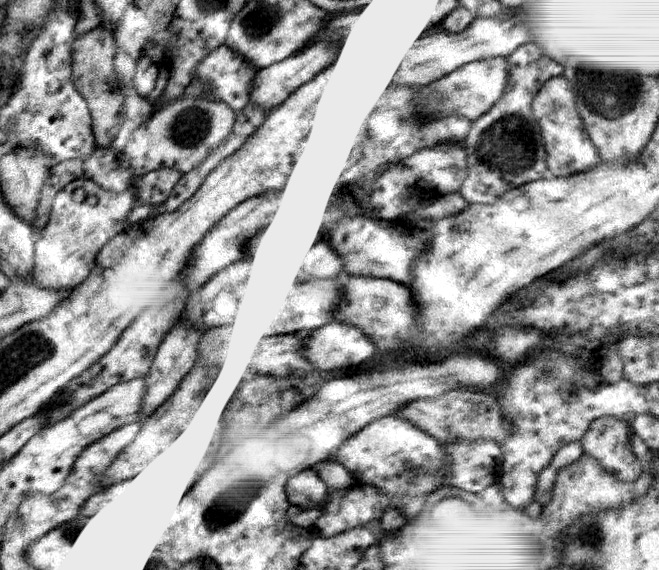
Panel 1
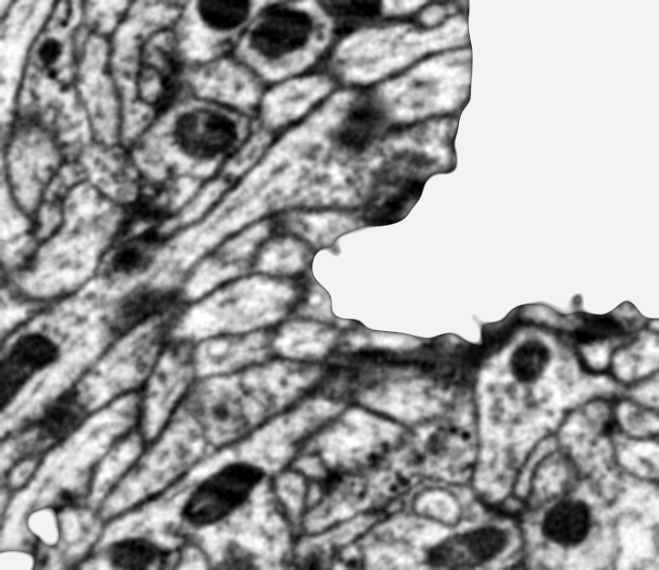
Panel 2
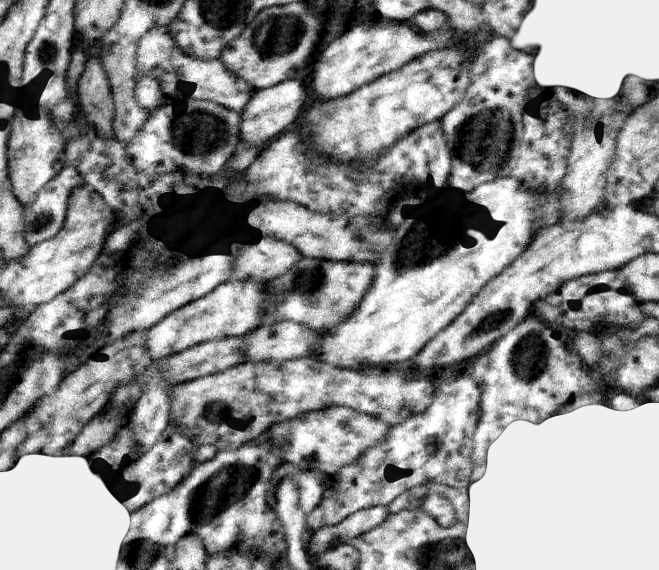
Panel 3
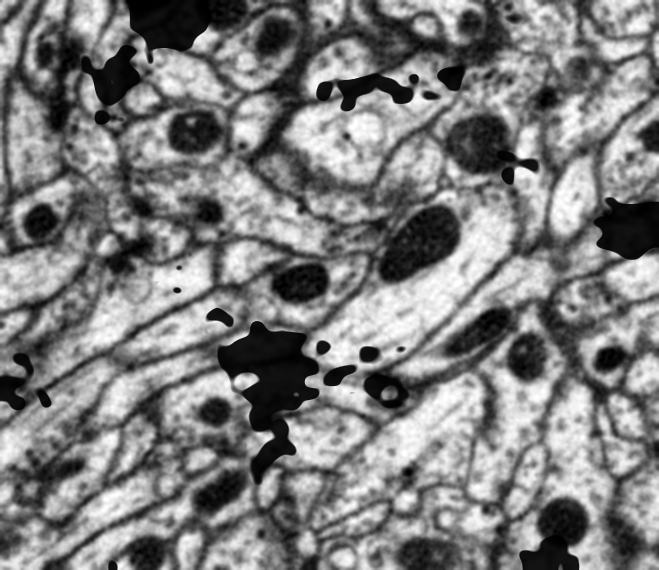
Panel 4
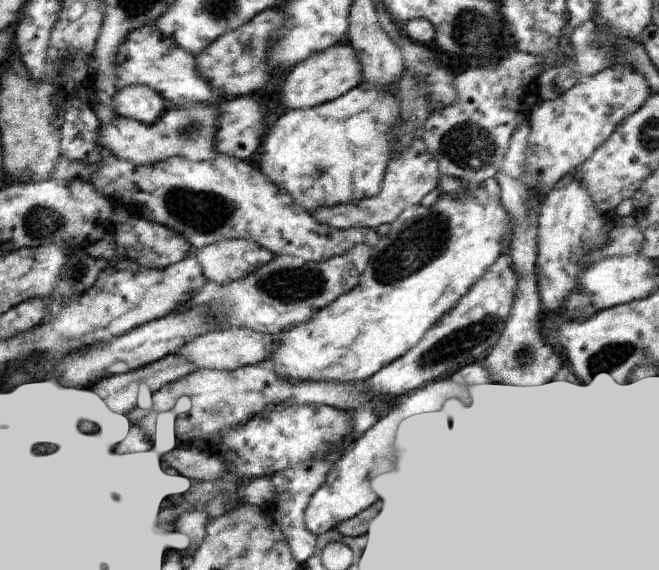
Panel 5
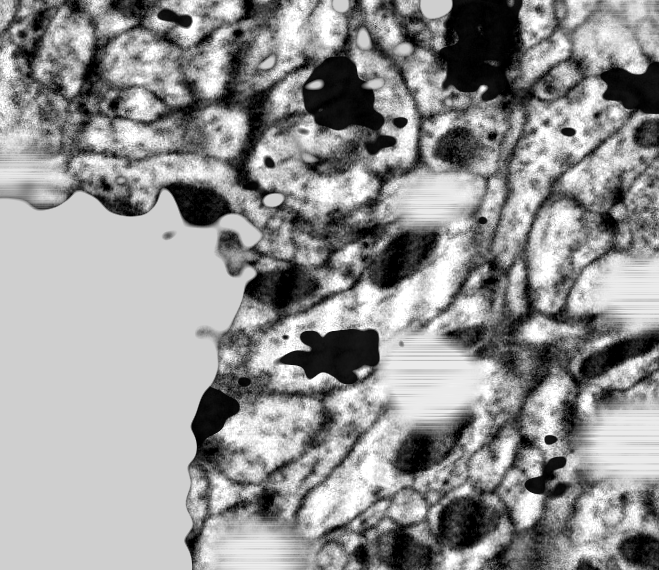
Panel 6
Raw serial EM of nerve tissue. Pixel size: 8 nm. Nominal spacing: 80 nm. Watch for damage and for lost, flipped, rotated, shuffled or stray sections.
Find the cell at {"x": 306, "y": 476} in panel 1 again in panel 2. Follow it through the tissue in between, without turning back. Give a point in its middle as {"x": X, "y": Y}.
{"x": 291, "y": 487}

